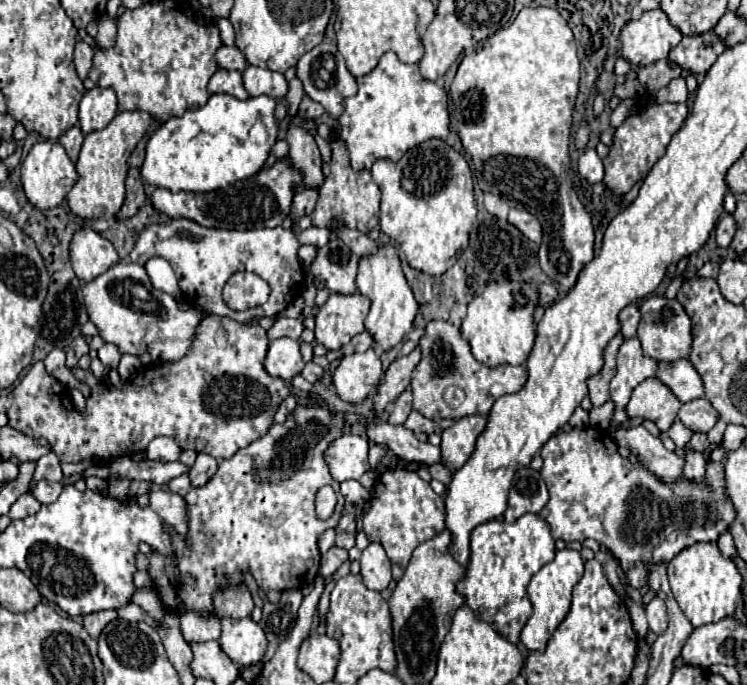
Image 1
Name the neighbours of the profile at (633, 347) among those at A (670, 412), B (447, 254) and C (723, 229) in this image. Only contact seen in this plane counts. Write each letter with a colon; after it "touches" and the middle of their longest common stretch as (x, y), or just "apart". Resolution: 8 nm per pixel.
A: touches (634, 388)
B: apart
C: apart

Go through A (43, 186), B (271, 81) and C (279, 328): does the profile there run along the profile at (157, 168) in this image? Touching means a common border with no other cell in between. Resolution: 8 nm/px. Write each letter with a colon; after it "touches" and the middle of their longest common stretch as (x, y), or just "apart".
A: apart
B: touches (265, 95)
C: apart

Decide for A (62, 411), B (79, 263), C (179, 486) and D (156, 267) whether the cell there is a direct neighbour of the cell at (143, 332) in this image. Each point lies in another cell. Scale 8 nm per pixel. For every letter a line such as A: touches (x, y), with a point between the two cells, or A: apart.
A: touches (187, 347)
B: touches (103, 271)
C: apart
D: touches (156, 287)

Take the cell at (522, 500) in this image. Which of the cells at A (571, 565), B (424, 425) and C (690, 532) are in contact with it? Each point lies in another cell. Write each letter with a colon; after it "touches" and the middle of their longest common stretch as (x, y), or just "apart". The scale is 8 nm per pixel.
A: apart
B: apart
C: touches (547, 490)

